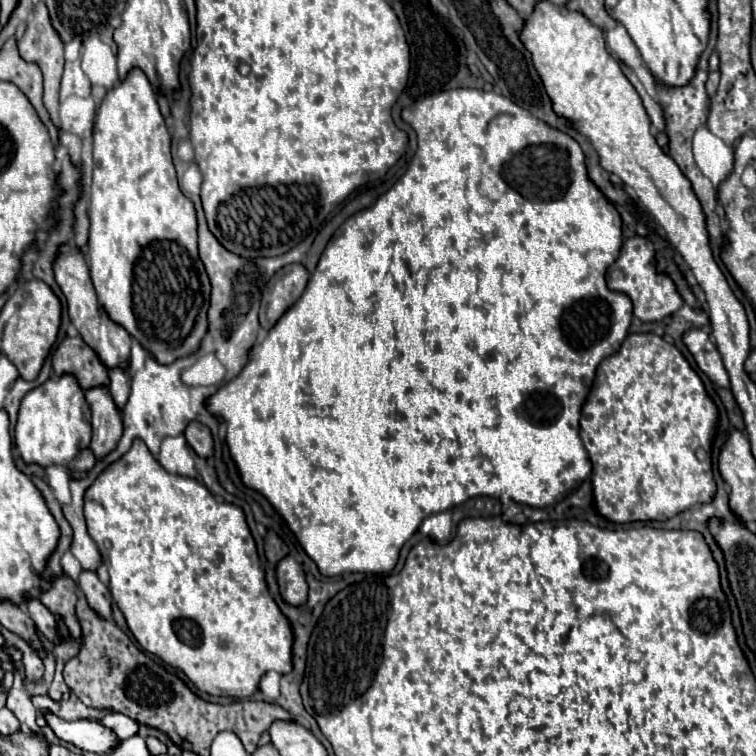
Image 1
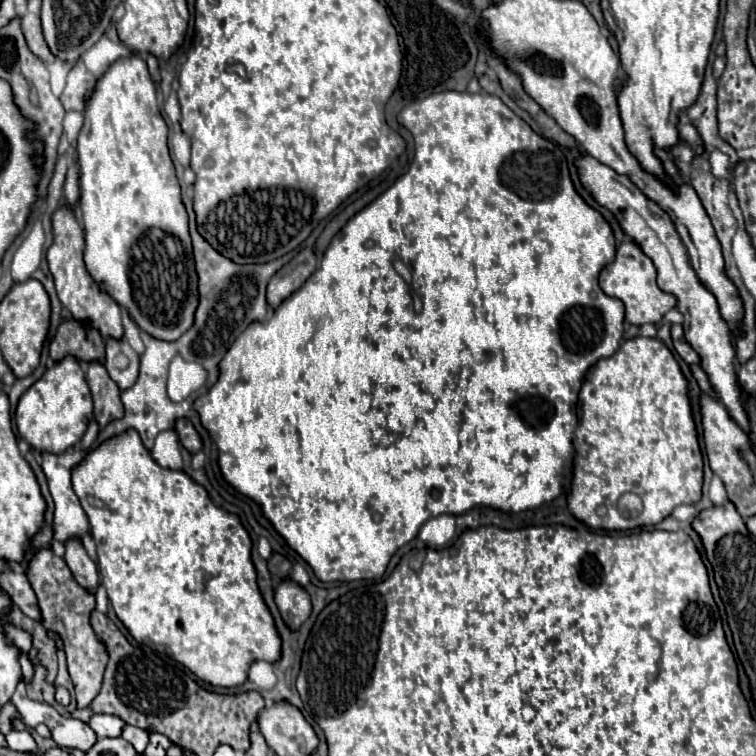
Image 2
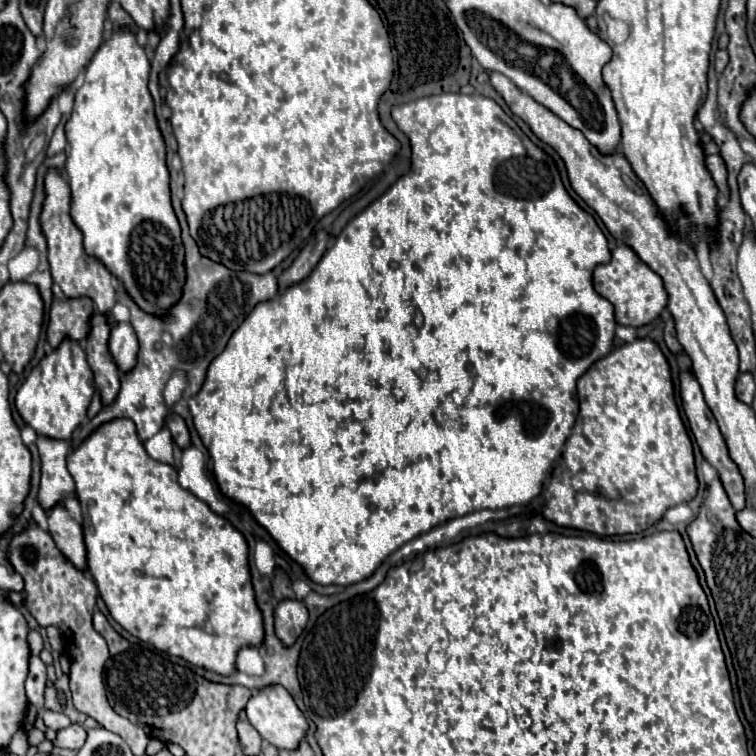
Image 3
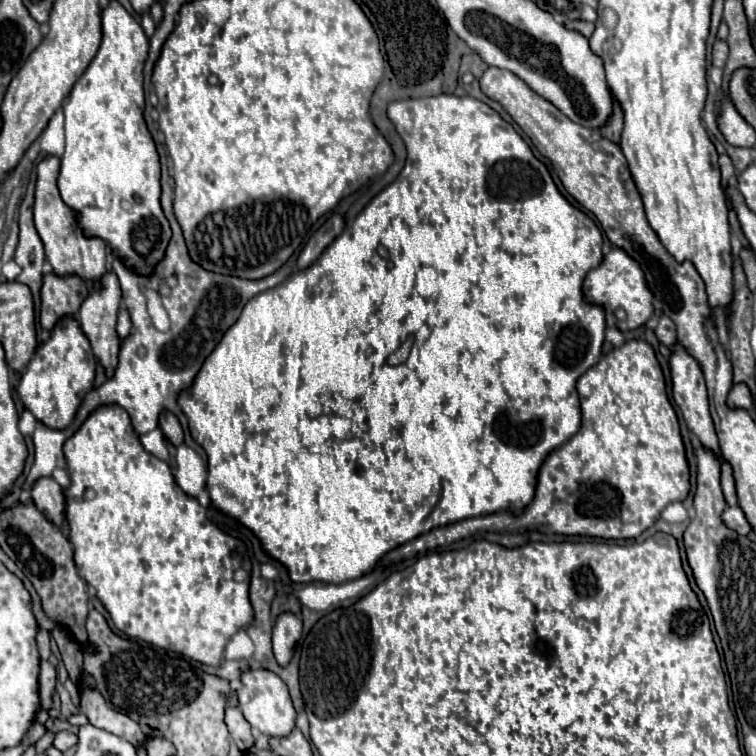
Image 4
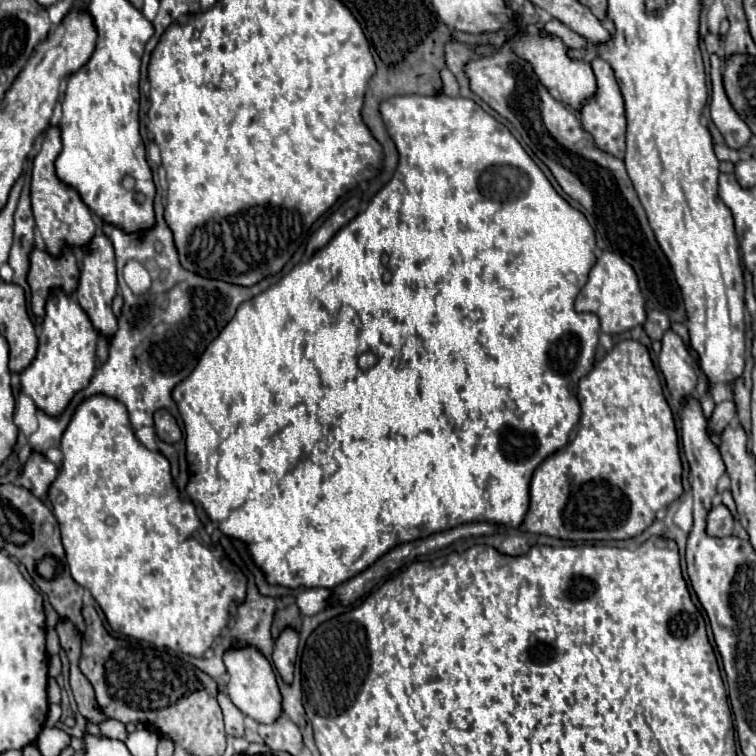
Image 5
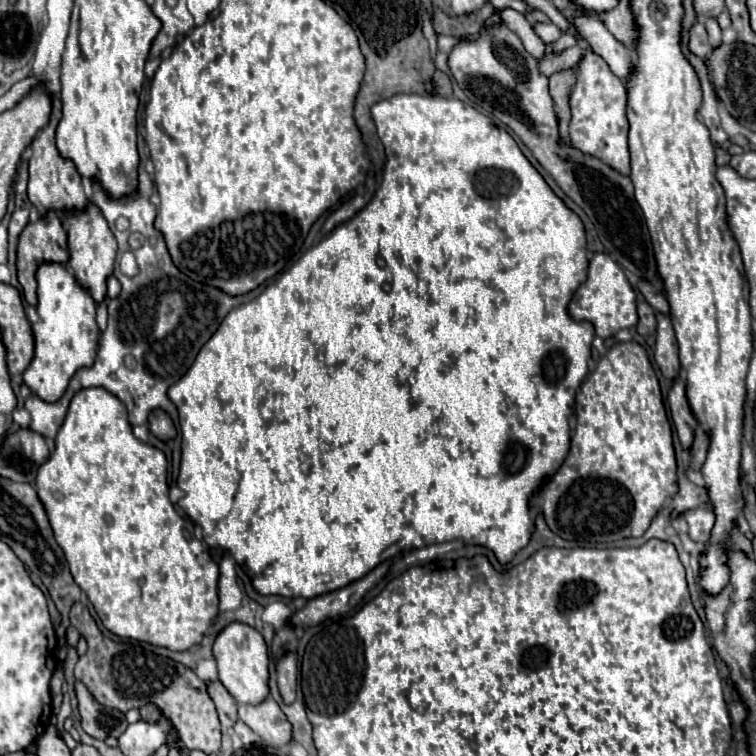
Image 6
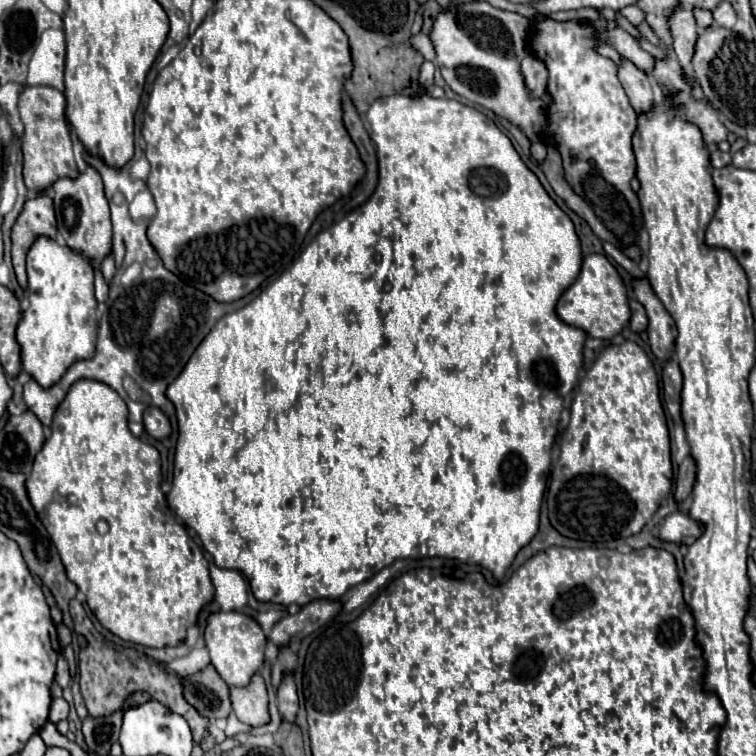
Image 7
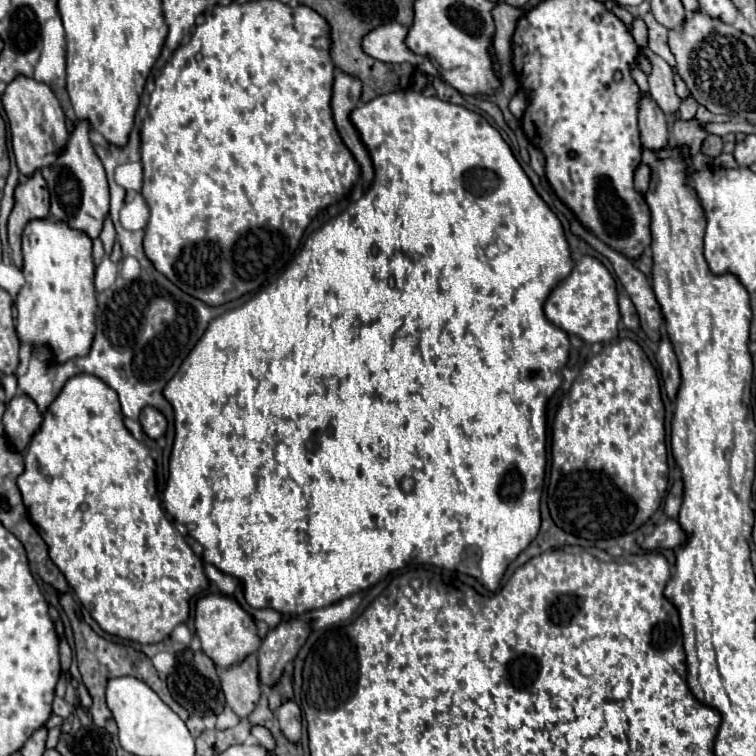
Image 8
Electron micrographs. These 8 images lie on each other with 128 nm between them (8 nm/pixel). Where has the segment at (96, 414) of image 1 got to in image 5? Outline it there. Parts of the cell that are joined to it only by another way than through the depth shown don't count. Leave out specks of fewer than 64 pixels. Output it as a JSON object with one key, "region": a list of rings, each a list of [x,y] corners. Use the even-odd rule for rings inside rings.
{"region":[[[104,234],[94,236],[94,240],[84,248],[84,262],[82,262],[82,270],[80,270],[80,284],[76,290],[76,302],[80,304],[80,308],[86,312],[86,316],[90,318],[92,326],[96,332],[104,334],[108,340],[114,336],[118,322],[116,316],[112,312],[112,300],[116,296],[116,264],[114,264],[114,248],[110,244],[110,240]]]}

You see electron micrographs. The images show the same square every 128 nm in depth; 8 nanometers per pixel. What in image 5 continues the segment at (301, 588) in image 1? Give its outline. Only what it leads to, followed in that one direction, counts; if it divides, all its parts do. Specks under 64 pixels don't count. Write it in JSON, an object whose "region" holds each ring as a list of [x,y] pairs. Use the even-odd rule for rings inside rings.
{"region":[[[286,626],[276,644],[274,644],[274,654],[272,654],[272,660],[274,660],[274,666],[276,670],[280,672],[282,680],[286,684],[292,682],[292,672],[294,672],[294,660],[296,660],[296,648],[298,648],[298,632],[290,626]]]}

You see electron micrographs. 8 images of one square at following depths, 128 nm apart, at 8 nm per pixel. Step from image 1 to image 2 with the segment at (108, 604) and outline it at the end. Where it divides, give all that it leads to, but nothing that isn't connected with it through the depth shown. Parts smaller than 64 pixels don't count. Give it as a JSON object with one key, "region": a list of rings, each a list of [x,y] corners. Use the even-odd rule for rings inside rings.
{"region":[[[68,540],[66,542],[66,564],[72,570],[76,582],[86,588],[90,594],[96,594],[98,586],[100,586],[100,574],[96,564],[88,558],[84,546],[80,544],[80,540]]]}

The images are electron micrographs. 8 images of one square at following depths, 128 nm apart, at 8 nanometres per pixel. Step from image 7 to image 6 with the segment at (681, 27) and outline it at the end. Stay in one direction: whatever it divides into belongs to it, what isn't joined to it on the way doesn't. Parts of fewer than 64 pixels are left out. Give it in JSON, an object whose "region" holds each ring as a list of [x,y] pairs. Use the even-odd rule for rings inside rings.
{"region":[[[702,22],[694,24],[694,28],[690,30],[690,50],[692,50],[694,54],[702,56],[702,58],[712,50],[712,48],[710,48],[710,44],[708,44],[706,28],[704,28],[704,24],[702,24]]]}

